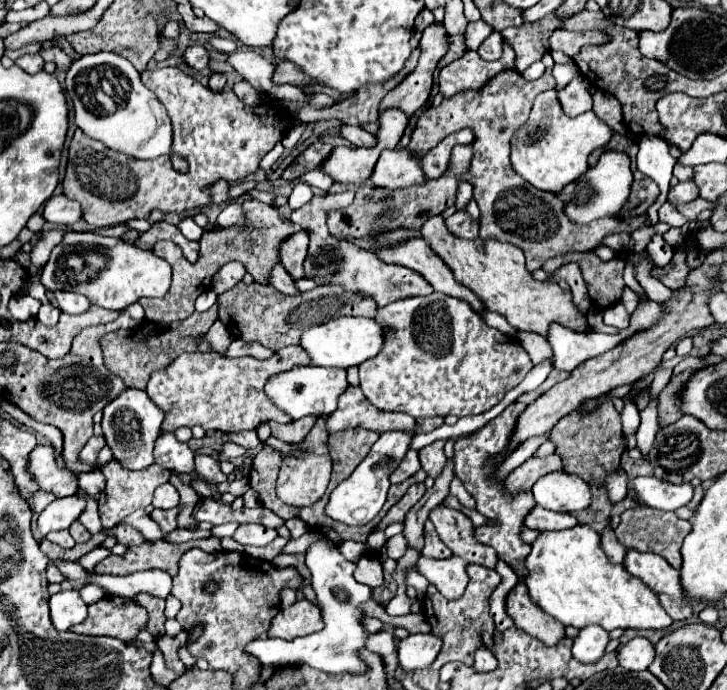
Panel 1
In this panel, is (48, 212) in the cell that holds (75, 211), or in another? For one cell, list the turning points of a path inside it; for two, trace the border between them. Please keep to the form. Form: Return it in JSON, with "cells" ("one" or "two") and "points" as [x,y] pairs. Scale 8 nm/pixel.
{"cells":"one","points":[[74,212]]}

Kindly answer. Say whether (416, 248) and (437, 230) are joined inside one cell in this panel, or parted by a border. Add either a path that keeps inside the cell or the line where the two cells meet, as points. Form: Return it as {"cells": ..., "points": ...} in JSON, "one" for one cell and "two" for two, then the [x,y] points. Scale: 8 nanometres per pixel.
{"cells":"two","points":[[422,238],[429,242],[433,251],[438,253],[439,257],[450,267],[455,279],[461,285],[471,289],[480,299]]}

